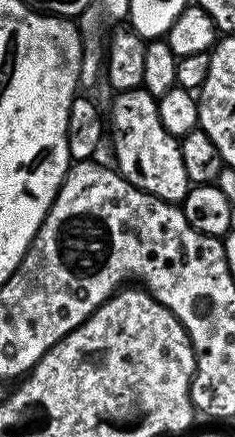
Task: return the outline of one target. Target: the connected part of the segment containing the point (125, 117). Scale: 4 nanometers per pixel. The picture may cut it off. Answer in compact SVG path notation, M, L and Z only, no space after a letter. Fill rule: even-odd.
M145 89L119 91L108 111L108 123L114 126L114 159L116 170L133 187L169 203L181 204L192 186L184 169L184 157L179 140L164 129L158 112L158 100Z

